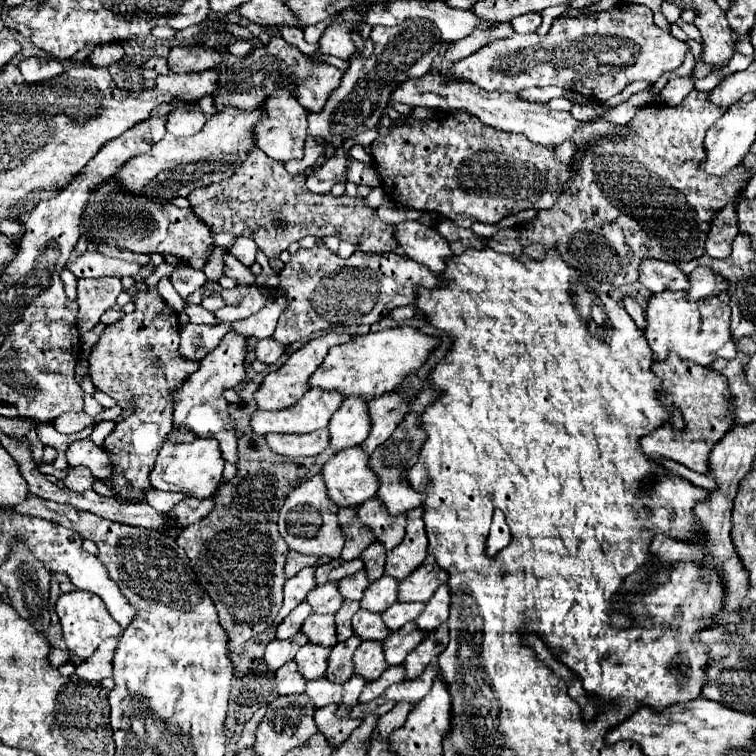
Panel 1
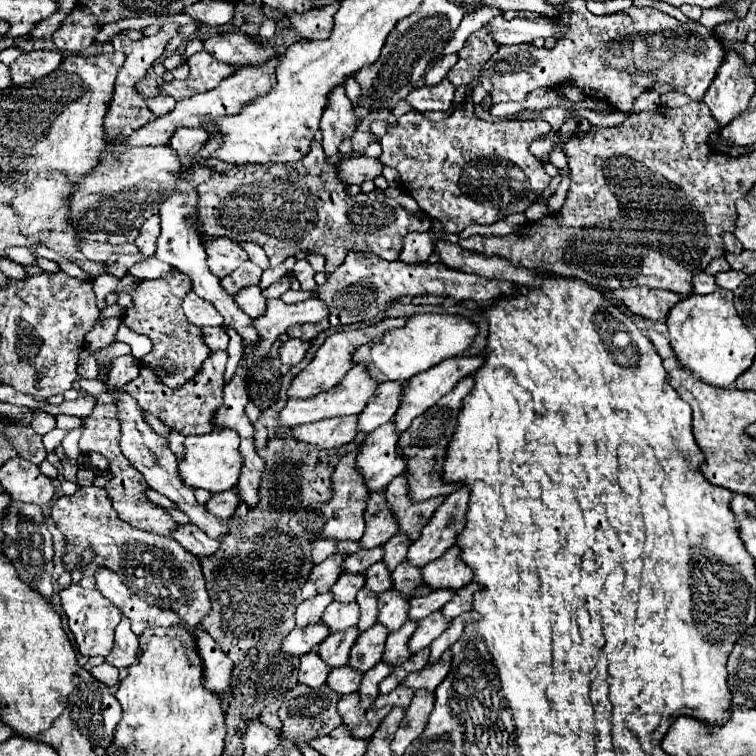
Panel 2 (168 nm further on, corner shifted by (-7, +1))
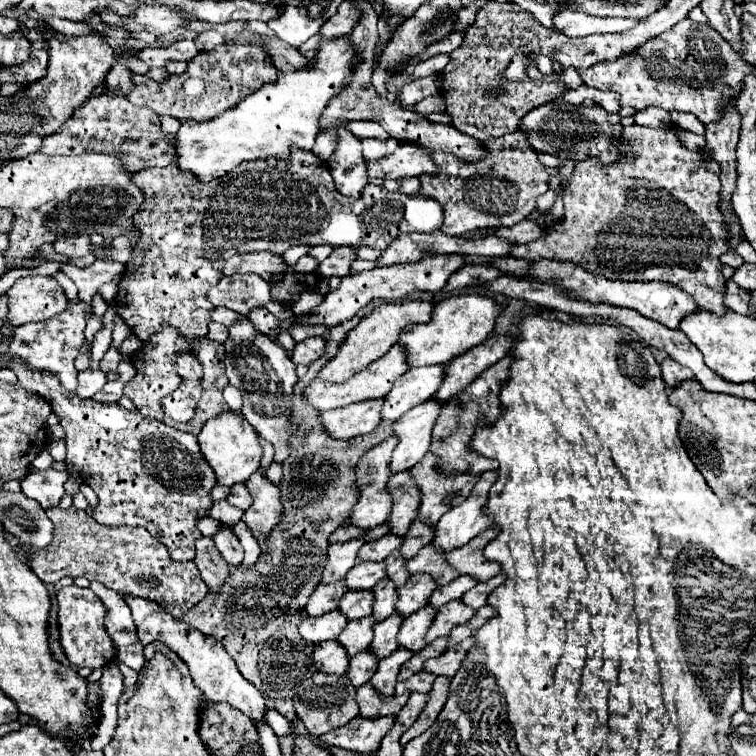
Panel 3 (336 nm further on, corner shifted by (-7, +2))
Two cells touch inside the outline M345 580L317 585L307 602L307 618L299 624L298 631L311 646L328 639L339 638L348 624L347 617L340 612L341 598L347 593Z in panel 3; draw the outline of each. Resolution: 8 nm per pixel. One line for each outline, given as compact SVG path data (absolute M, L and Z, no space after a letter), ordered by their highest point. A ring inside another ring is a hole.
M345 580L317 585L307 602L308 617L319 617L339 608L341 598L347 590Z
M339 608L319 617L308 617L299 624L298 631L304 640L311 646L328 639L339 638L339 635L348 624L347 617Z

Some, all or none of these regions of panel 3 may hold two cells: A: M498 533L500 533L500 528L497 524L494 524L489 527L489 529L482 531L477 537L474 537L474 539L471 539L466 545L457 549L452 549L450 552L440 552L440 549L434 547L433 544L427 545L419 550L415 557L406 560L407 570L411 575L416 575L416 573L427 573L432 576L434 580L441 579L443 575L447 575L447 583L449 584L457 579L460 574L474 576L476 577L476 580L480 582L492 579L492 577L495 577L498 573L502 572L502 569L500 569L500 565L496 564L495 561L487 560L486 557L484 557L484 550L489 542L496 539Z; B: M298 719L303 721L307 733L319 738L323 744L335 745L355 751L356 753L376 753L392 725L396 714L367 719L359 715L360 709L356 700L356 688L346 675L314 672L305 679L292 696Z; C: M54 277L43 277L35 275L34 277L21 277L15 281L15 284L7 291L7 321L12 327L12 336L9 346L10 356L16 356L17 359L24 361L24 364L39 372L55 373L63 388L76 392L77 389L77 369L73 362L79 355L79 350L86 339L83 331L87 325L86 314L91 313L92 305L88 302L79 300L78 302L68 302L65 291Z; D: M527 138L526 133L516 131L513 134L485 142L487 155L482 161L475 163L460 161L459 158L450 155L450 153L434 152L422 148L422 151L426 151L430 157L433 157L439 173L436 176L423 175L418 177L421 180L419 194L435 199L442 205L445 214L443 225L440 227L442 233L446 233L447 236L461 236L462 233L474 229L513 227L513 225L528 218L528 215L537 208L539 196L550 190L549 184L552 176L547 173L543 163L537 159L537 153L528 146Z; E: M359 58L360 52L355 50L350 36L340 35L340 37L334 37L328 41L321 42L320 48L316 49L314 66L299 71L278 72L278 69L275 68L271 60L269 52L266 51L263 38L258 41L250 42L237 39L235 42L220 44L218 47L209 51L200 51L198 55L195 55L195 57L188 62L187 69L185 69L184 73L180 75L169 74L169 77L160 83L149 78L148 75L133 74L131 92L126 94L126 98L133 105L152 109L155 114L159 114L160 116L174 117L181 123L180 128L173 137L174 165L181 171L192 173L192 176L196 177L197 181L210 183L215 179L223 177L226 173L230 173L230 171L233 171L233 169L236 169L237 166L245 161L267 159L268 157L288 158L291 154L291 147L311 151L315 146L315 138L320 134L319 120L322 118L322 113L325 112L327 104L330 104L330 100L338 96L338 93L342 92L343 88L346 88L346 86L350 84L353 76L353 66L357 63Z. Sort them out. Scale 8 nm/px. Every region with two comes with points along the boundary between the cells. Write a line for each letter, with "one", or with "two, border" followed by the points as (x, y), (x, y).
A: two, border (445, 552), (445, 560), (459, 574)
B: two, border (358, 715), (355, 715), (345, 724), (317, 737)
C: two, border (68, 302), (60, 313), (54, 314), (43, 321), (26, 322), (12, 328)
D: one
E: two, border (279, 72), (274, 81), (263, 84), (214, 118), (204, 121), (185, 120), (181, 124)

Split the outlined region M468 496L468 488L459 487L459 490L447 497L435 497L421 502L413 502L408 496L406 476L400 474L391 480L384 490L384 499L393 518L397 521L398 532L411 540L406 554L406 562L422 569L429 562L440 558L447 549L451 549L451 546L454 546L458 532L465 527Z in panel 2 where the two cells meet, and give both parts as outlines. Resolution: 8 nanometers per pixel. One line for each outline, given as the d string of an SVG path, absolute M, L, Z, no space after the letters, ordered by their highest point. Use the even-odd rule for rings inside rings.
M400 474L391 480L385 488L384 499L393 514L393 518L397 521L398 532L401 532L412 543L414 539L419 538L421 529L426 526L426 522L441 505L444 497L413 502L408 496L406 476Z
M459 487L459 490L444 497L426 526L421 529L419 538L410 544L406 562L422 569L454 546L458 532L465 527L468 496L468 488Z

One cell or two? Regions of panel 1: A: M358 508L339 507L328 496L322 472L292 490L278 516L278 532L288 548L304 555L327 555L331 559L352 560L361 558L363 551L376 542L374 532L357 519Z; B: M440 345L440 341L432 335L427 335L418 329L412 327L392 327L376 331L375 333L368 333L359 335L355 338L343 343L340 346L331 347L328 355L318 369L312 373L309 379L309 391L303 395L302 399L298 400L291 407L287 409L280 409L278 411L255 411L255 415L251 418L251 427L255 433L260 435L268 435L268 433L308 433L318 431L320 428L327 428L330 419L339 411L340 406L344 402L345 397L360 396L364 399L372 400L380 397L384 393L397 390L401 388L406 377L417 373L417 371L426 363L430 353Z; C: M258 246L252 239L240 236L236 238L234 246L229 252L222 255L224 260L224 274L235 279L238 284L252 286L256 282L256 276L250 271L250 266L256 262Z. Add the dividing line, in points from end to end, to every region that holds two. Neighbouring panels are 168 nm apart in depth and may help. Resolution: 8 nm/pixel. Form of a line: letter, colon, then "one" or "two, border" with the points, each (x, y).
A: two, border (341, 507), (337, 511), (337, 517), (345, 541), (340, 551), (340, 557)
B: two, border (309, 388), (311, 386), (319, 386), (324, 389), (336, 389), (345, 396)
C: two, border (228, 252), (239, 260), (249, 268)

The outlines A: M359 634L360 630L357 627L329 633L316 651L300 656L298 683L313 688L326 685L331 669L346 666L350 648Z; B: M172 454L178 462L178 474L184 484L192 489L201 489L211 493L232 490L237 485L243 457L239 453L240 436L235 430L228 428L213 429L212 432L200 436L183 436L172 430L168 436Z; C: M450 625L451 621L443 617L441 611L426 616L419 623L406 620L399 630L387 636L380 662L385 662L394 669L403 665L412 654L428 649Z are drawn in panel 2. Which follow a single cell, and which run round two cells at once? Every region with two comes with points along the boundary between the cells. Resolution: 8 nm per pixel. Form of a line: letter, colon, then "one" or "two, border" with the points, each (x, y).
A: two, border (316, 650), (316, 654), (327, 666), (332, 668)
B: two, border (186, 436), (183, 439), (182, 455), (176, 457)
C: two, border (418, 623), (407, 640), (407, 648), (411, 655)

